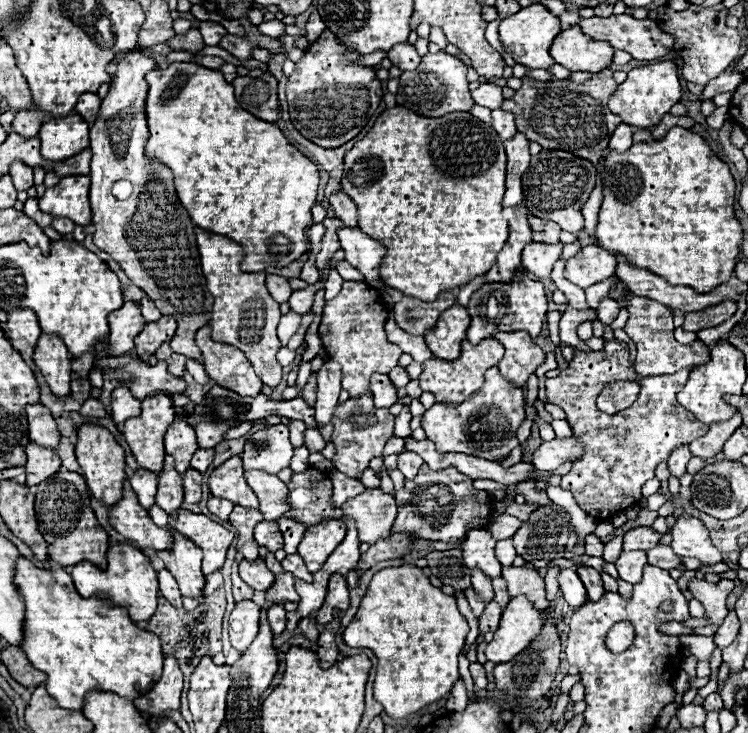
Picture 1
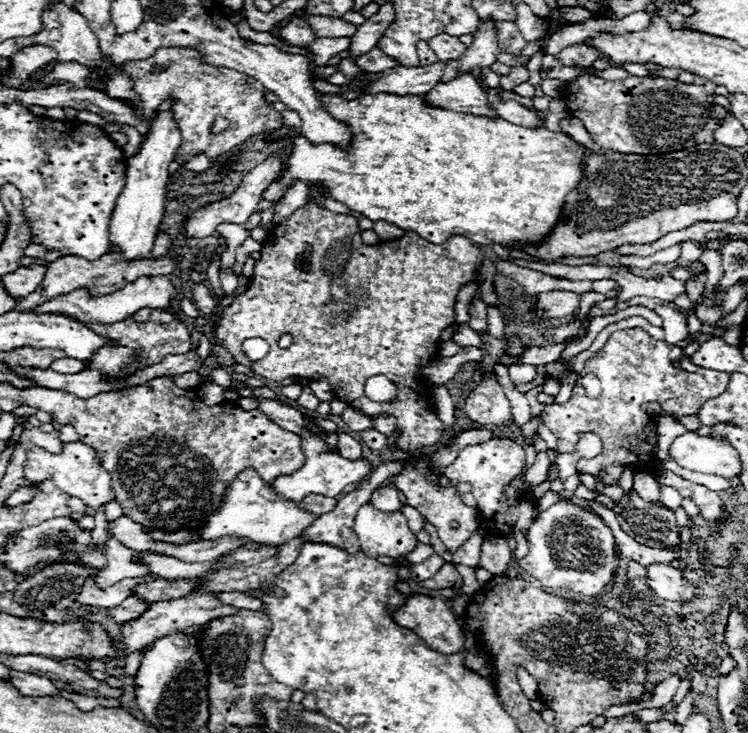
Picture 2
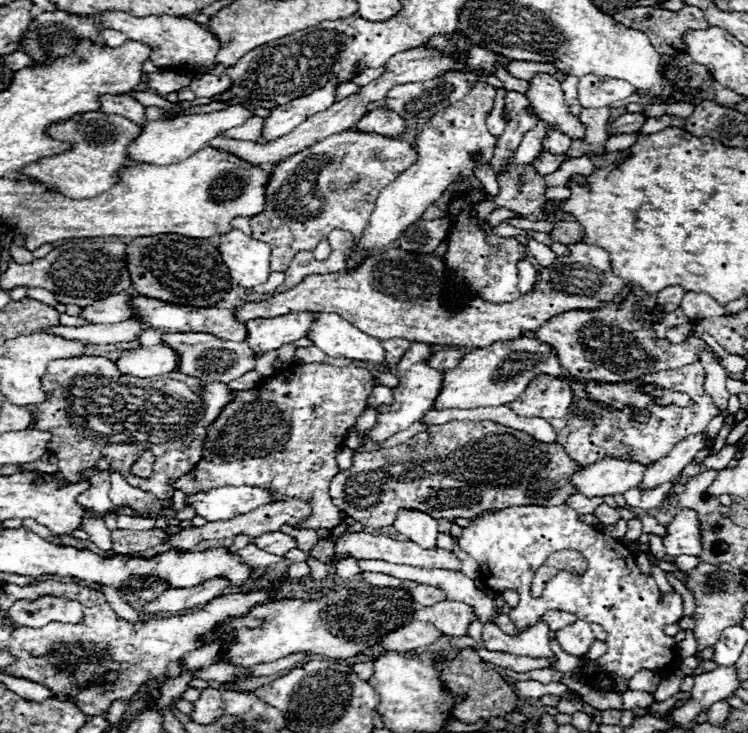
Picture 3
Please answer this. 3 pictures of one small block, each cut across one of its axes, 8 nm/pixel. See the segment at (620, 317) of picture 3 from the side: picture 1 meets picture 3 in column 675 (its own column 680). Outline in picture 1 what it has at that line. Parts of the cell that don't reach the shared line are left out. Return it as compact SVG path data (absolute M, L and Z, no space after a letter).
M630 294L630 302L628 302L626 310L628 310L628 322L626 322L624 330L636 342L634 370L636 370L638 378L674 374L680 368L696 368L710 360L710 348L702 340L696 340L692 344L676 342L674 324L672 324L674 314L668 306L664 306L656 300L644 298L644 296Z

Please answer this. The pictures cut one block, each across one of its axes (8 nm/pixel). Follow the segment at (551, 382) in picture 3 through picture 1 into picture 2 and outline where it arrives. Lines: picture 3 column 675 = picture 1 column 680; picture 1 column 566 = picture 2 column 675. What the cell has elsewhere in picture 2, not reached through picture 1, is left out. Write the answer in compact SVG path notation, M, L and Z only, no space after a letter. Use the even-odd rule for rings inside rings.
M628 328L610 334L608 342L602 350L598 350L592 358L586 360L584 370L578 374L578 382L572 388L572 396L564 404L550 404L540 412L540 420L544 426L552 430L558 440L558 452L572 452L582 434L592 432L602 440L602 452L596 458L578 460L580 474L598 476L600 470L606 470L606 476L600 480L604 486L616 486L624 466L632 466L634 470L658 470L658 458L652 456L658 446L658 416L696 416L704 402L718 398L728 388L730 376L718 370L700 370L686 372L674 368L670 360L672 344L664 340L654 340L642 328ZM586 374L594 374L602 382L602 394L598 398L590 398L582 388L580 380ZM658 402L660 412L650 416L642 404ZM666 470L662 476L658 476L656 482L658 482L660 486L672 486L674 490L680 492L682 498L694 500L696 506L698 506L698 510L700 510L700 516L702 516L704 520L716 522L716 524L724 522L722 514L724 514L726 510L724 510L724 502L722 502L722 498L718 496L718 492L714 492L714 490L702 486L702 484L694 484L694 482L690 482L690 480L684 480L682 476L678 476L678 474L670 472L670 470Z

